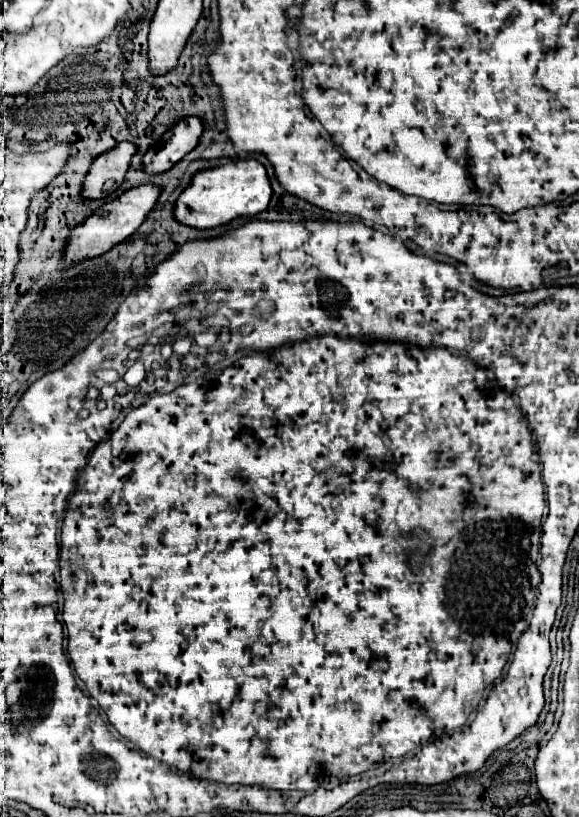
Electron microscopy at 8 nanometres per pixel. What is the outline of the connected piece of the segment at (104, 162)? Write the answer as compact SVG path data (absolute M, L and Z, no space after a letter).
M119 143L113 149L101 153L85 175L81 195L85 199L103 199L113 193L121 185L133 155L135 147L129 143Z

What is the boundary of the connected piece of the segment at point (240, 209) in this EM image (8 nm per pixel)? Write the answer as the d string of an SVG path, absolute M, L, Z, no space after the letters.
M255 159L235 161L213 169L203 169L193 175L189 187L175 201L173 217L195 229L211 229L225 225L237 217L251 217L267 209L271 199L271 185L265 167Z

